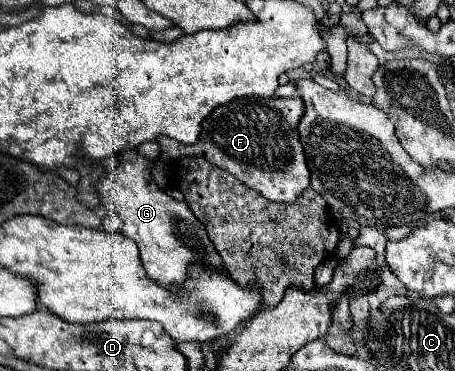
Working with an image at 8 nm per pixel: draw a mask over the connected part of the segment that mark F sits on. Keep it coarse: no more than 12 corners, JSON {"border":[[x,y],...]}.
{"border":[[242,97],[214,109],[196,155],[270,201],[310,185],[300,97]]}

